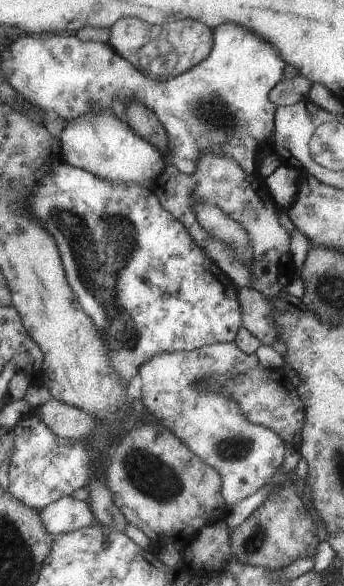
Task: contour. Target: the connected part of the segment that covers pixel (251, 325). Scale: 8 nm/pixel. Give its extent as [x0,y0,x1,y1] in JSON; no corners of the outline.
[237,288,278,345]

